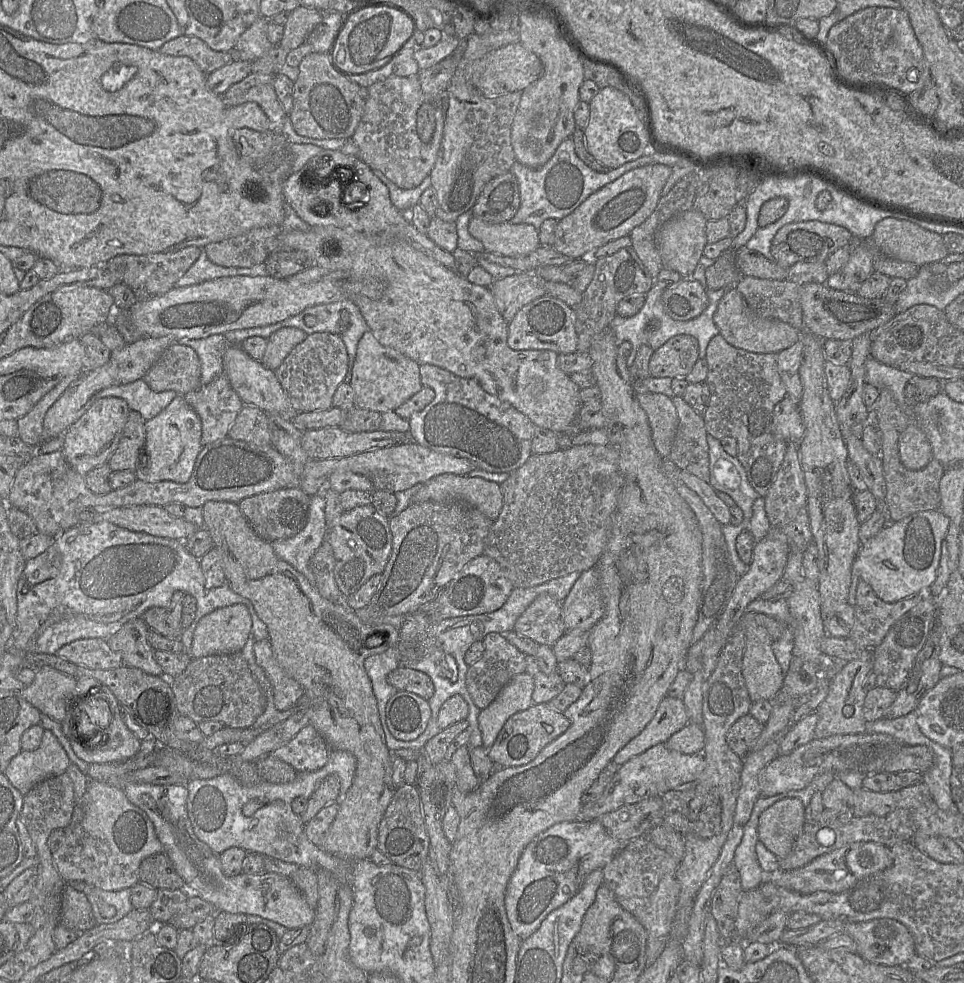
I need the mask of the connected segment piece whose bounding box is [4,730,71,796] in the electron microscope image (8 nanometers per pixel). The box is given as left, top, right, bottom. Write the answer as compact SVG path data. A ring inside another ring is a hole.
M44 730L40 746L33 751L21 750L5 769L5 776L24 796L40 781L65 773L71 761L49 730Z

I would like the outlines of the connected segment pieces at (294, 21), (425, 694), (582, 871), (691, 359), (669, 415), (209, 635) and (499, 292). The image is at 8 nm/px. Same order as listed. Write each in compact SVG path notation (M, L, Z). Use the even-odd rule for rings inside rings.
M305 6L297 7L291 11L284 25L284 34L279 46L289 51L298 48L322 19L323 12L317 9Z
M404 666L390 672L387 682L397 691L411 692L427 701L434 694L433 682L427 674Z
M598 820L561 822L537 835L523 850L506 886L505 909L513 932L522 941L531 936L551 911L577 893L590 872L602 870L623 846Z
M687 334L676 335L653 352L649 373L654 378L685 379L698 359L698 340Z
M646 392L637 393L636 399L647 414L657 452L662 458L668 458L679 424L671 398L661 393Z
M243 604L218 608L197 623L190 656L192 659L240 653L251 632L251 615Z
M518 272L493 282L490 290L506 323L523 306L545 295L545 281L536 272Z

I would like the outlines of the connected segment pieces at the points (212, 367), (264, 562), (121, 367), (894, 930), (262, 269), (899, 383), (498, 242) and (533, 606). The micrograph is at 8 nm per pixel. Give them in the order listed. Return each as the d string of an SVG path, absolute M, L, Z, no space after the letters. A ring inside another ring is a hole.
M215 334L204 339L181 339L176 343L188 346L196 352L201 366L202 385L224 374L222 355L228 345L225 335Z
M208 501L201 508L202 528L210 533L214 547L222 554L226 583L235 593L252 603L257 616L267 627L278 665L304 689L297 709L309 710L310 724L332 750L347 751L356 759L352 785L338 801L339 811L330 826L322 849L349 861L368 859L377 847L379 824L396 789L392 784L393 755L385 744L377 700L364 668L364 661L369 656L397 646L400 630L390 624L365 623L345 603L335 603L323 598L304 575L277 557L270 542L255 533L236 503Z
M142 337L126 343L119 350L111 351L110 358L104 365L84 372L83 377L73 382L68 389L48 409L43 420L43 441L63 436L65 431L75 423L96 400L96 394L108 387L128 384L145 376L160 355L175 341L171 337Z
M894 919L846 923L843 933L856 942L856 954L873 964L904 966L916 954L910 931Z
M201 248L198 259L176 282L175 287L181 288L200 284L216 278L233 276L268 276L268 272L265 263L261 263L248 268L224 267L214 264L207 257L205 249Z
M873 357L868 358L865 363L866 383L875 386L879 390L888 389L892 393L895 402L903 410L906 410L905 388L913 376L912 373L882 364Z
M473 216L468 231L482 242L486 252L503 256L526 255L541 246L538 230L531 224L491 224Z
M547 594L539 595L517 619L513 631L552 647L567 632L561 604Z

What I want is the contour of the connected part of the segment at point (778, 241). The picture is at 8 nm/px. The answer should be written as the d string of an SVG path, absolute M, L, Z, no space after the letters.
M817 220L789 223L781 227L771 243L774 261L790 268L798 262L825 262L837 249L851 242L852 233L846 228Z

